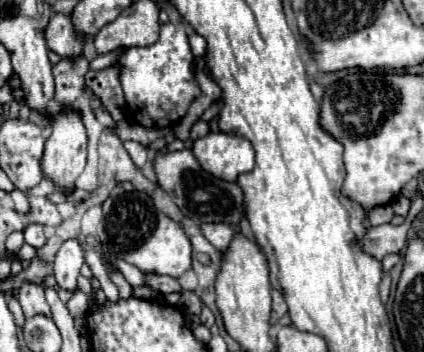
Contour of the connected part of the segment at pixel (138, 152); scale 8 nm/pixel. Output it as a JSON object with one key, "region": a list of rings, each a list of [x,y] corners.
{"region":[[[125,141],[124,147],[138,169],[142,169],[150,159],[151,150],[147,146],[135,141]]]}

